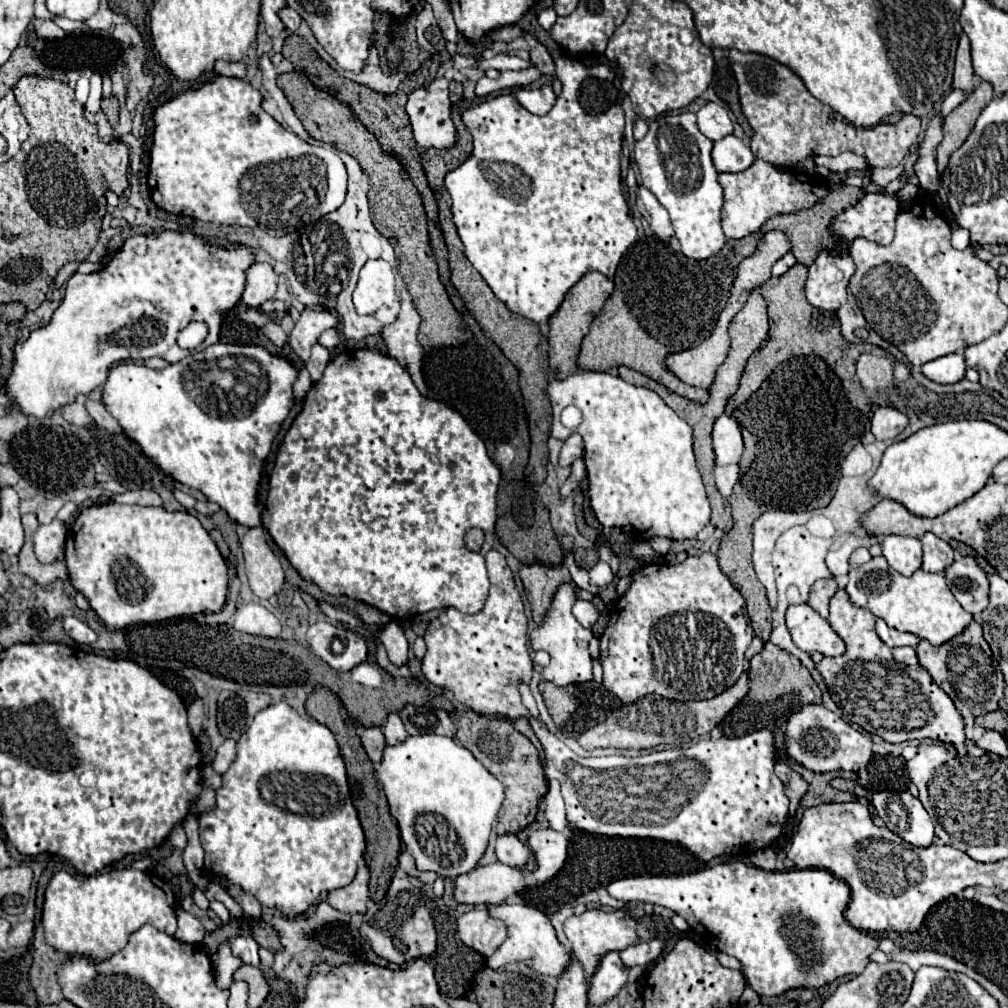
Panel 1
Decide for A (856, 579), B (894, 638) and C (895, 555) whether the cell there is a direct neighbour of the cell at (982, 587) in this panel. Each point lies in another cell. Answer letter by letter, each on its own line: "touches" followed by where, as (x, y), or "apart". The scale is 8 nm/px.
A: touches (956, 598)
B: apart
C: apart

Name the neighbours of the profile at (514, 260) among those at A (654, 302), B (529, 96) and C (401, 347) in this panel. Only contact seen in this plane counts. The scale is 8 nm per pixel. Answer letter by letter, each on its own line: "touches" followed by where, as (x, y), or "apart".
A: touches (622, 257)
B: touches (529, 110)
C: apart

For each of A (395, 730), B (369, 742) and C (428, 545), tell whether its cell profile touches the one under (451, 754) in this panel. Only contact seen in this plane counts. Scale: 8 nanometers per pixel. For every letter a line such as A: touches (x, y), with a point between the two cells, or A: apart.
A: touches (398, 743)
B: touches (382, 755)
C: apart

